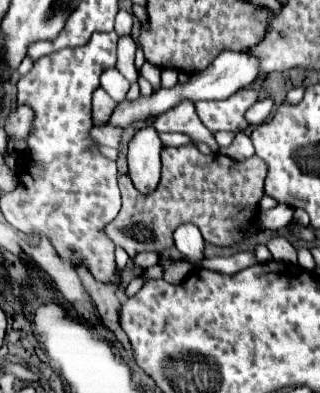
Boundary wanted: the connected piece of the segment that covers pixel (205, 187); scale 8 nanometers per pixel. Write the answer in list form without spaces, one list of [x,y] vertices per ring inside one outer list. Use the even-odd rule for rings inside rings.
[[[187,144],[179,148],[163,148],[161,162],[161,180],[151,194],[137,192],[127,174],[119,178],[123,206],[103,232],[107,232],[109,240],[115,246],[121,246],[129,258],[135,258],[139,252],[165,252],[173,246],[173,230],[185,222],[197,224],[203,238],[219,246],[233,246],[259,234],[255,220],[259,200],[265,194],[263,180],[267,176],[267,166],[261,158],[251,156],[239,162],[223,154],[205,156],[195,144]],[[215,188],[219,188],[219,194]]]

